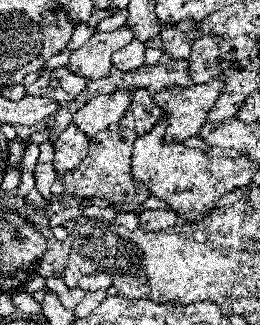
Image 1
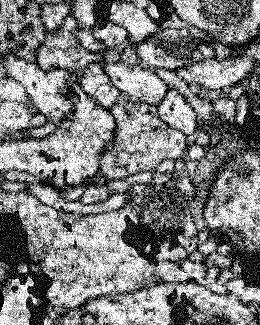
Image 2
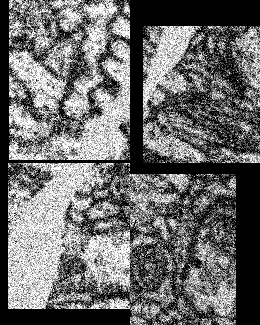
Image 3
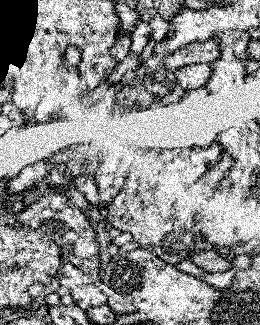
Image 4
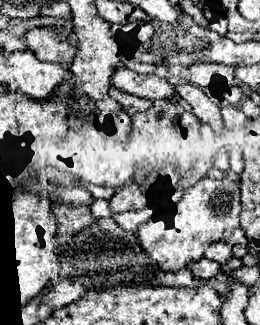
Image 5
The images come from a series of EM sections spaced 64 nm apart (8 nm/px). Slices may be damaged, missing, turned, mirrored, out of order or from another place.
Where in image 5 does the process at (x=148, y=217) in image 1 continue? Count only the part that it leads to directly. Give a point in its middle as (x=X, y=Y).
(x=129, y=197)

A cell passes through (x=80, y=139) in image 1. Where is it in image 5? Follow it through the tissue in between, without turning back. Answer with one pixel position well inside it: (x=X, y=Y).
(x=206, y=110)

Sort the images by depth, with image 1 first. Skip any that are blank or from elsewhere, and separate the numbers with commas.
1, 2, 3, 4, 5

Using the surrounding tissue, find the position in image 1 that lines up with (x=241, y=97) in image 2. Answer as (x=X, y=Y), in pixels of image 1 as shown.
(x=4, y=135)

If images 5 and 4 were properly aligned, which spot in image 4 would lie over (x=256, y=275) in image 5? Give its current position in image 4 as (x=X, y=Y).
(x=51, y=310)

